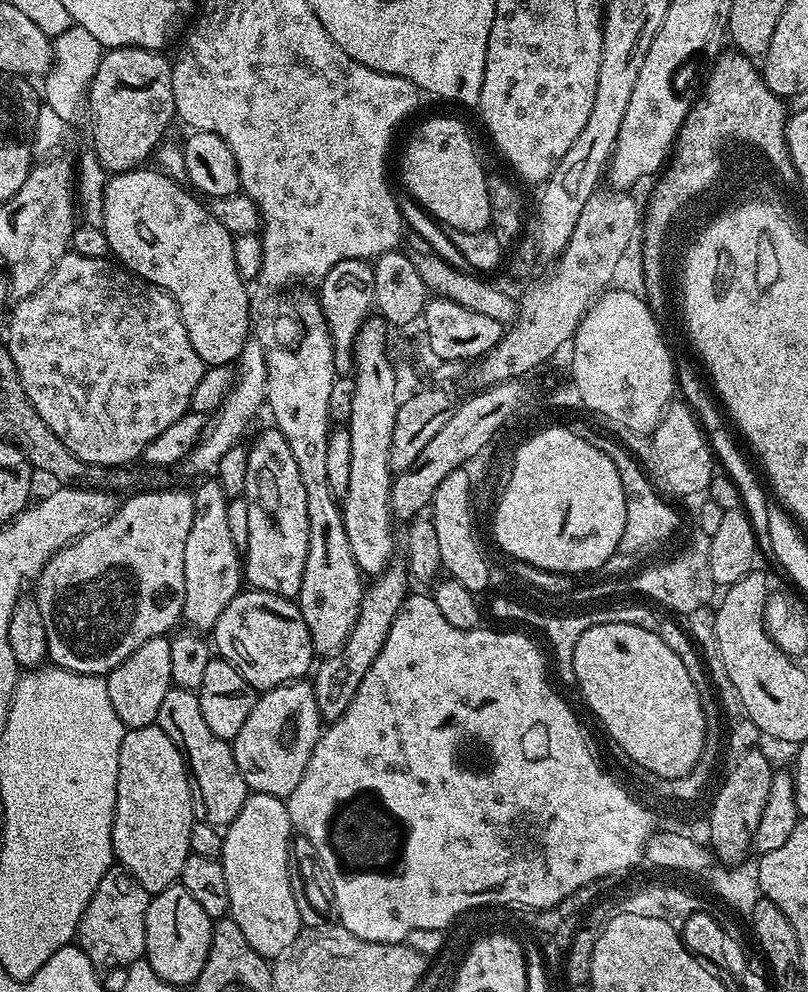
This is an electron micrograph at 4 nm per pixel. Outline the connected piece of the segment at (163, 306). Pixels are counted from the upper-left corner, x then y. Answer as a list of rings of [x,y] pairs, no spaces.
[[[69,250],[46,282],[25,300],[15,301],[11,312],[6,347],[14,358],[18,378],[42,422],[82,462],[131,465],[143,457],[146,446],[162,430],[189,411],[194,386],[202,382],[206,366],[190,346],[190,334],[186,334],[178,306],[164,289],[119,263],[108,258],[86,258]]]

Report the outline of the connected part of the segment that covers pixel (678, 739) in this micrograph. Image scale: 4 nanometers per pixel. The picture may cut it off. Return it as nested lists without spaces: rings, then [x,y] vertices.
[[[610,622],[608,625],[593,626],[587,630],[578,641],[578,646],[574,649],[574,674],[576,675],[576,684],[580,692],[584,695],[584,700],[588,703],[588,708],[604,723],[604,728],[610,735],[616,739],[616,744],[637,764],[640,768],[645,768],[645,773],[653,777],[676,776],[676,772],[688,772],[696,764],[701,763],[704,752],[704,732],[706,725],[704,723],[704,707],[700,701],[700,695],[696,689],[694,678],[686,671],[686,666],[682,666],[682,658],[662,642],[662,638],[657,632],[651,632],[640,625],[623,624],[622,622]]]

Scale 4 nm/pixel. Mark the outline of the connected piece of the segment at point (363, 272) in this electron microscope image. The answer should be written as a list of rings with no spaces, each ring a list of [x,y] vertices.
[[[343,260],[342,262],[338,262],[324,275],[324,279],[319,281],[318,288],[320,288],[320,292],[318,291],[320,309],[326,318],[328,337],[332,340],[336,371],[340,374],[351,373],[354,338],[358,334],[362,322],[368,319],[374,308],[374,301],[372,298],[372,291],[374,290],[374,270],[372,269],[372,264],[366,260]]]

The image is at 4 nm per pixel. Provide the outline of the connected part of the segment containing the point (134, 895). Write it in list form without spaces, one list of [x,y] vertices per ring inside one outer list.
[[[109,870],[98,882],[94,898],[86,906],[80,919],[78,943],[90,958],[93,969],[127,969],[129,964],[141,959],[146,946],[146,910],[150,894],[129,872]]]

